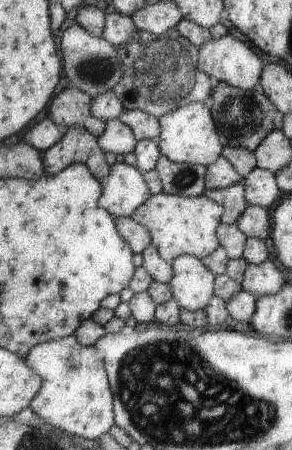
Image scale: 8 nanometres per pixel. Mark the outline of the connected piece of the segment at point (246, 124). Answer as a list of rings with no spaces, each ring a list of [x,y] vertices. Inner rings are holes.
[[[219,82],[213,89],[212,96],[212,107],[211,114],[216,126],[216,131],[218,132],[220,143],[225,146],[239,147],[247,149],[253,152],[260,141],[266,137],[272,130],[274,130],[274,125],[272,125],[272,119],[270,117],[260,117],[260,123],[254,121],[254,115],[256,115],[256,109],[252,107],[244,107],[244,101],[240,101],[238,97],[264,97],[260,93],[258,86],[254,86],[252,89],[243,90],[235,88],[230,84]],[[244,109],[248,111],[244,115]]]

